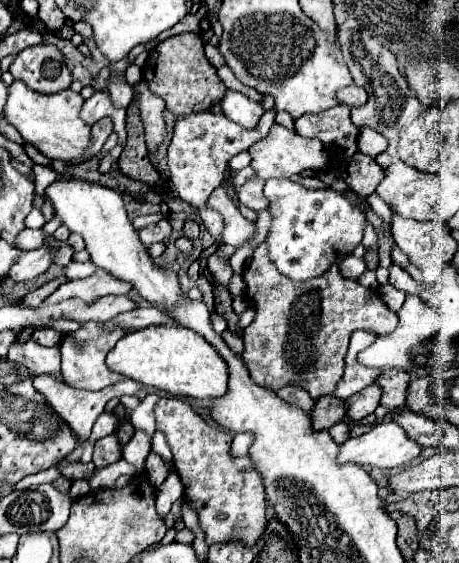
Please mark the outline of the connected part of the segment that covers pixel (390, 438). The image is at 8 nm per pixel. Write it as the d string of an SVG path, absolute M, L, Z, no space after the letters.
M380 422L378 426L374 426L368 434L362 434L358 438L350 438L342 444L340 454L338 454L338 462L354 462L354 464L368 464L368 466L378 466L382 470L392 470L392 468L400 468L410 464L414 458L418 458L422 452L422 446L416 444L396 422Z

